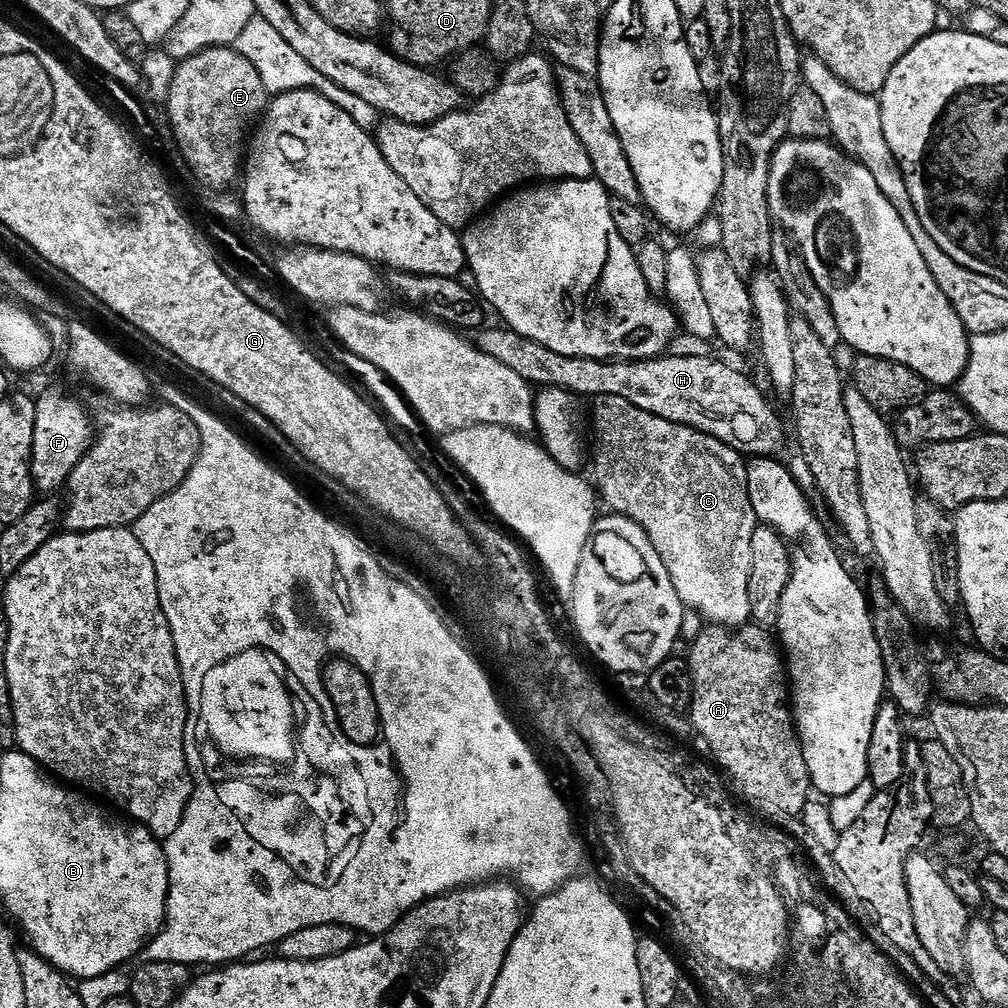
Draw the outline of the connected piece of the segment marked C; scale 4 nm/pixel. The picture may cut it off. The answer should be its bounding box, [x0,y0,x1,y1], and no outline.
[590,396,758,628]

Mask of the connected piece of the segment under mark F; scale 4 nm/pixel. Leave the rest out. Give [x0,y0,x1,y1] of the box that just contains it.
[32,392,94,494]

